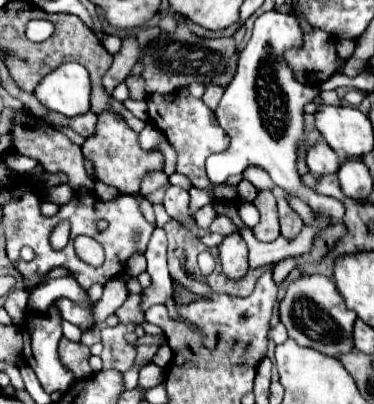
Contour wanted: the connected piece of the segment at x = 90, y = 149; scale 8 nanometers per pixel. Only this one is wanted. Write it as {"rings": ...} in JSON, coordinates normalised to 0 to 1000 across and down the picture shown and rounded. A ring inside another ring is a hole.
{"rings":[[[273,275],[262,285],[257,324],[225,349],[219,379],[235,399],[246,399],[257,448],[299,458],[326,478],[369,478],[374,453],[390,433],[439,418],[433,379],[422,369],[406,369],[406,374],[380,369],[369,354],[369,329],[310,275]]]}

